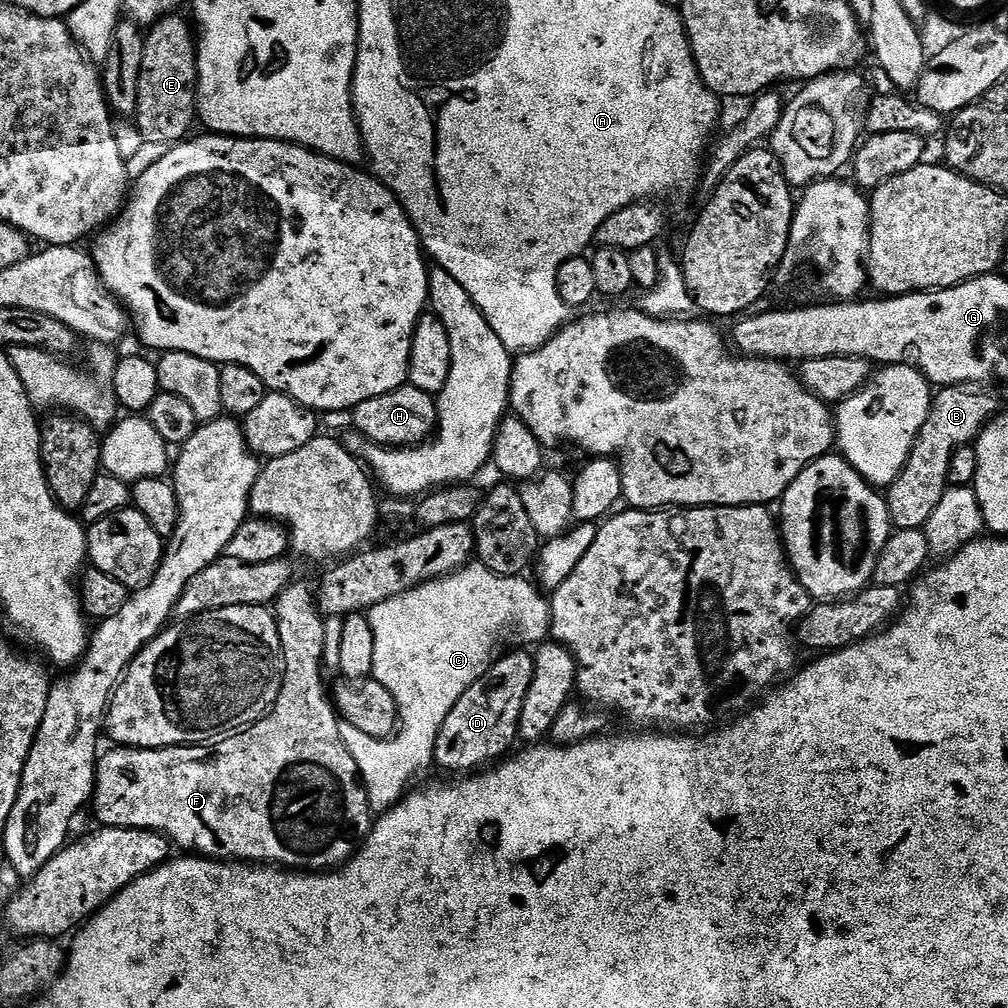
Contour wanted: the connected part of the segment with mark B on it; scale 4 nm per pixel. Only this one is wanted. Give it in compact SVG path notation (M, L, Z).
M944 386L933 395L932 409L914 442L912 453L904 469L886 492L888 513L896 528L923 529L930 514L934 514L934 506L942 502L944 489L949 487L948 466L954 450L971 445L997 412L995 398L987 396L984 390Z

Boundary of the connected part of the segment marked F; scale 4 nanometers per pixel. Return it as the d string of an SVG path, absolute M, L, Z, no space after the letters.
M293 582L289 584L284 593L274 601L274 615L276 618L276 625L278 626L278 634L280 635L280 641L282 642L282 654L284 655L284 681L282 682L282 690L278 694L278 698L272 703L271 709L266 716L260 717L255 724L235 733L229 734L219 741L215 746L185 746L182 748L126 748L123 746L113 747L113 752L108 752L99 757L96 766L96 784L94 787L94 804L96 802L96 824L106 828L145 828L151 832L158 832L161 836L168 837L169 841L173 845L176 844L180 847L180 850L191 850L195 855L201 858L207 858L210 860L222 860L225 862L255 862L261 866L279 866L285 870L335 870L342 865L346 864L352 859L353 852L356 851L358 845L367 836L369 828L374 823L373 813L368 806L368 795L364 789L364 781L360 778L360 771L358 766L354 762L354 758L350 754L350 750L346 750L346 746L342 742L342 738L339 736L339 726L341 723L341 717L338 715L335 707L333 697L330 695L330 688L324 685L324 647L329 647L330 641L327 638L325 626L325 617L322 615L319 607L317 597L304 584L299 582Z

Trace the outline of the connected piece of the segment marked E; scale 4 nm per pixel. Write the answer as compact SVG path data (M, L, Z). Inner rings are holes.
M180 14L163 16L147 29L142 54L142 74L138 78L138 106L134 123L145 145L179 144L193 131L196 115L196 46L194 28Z

